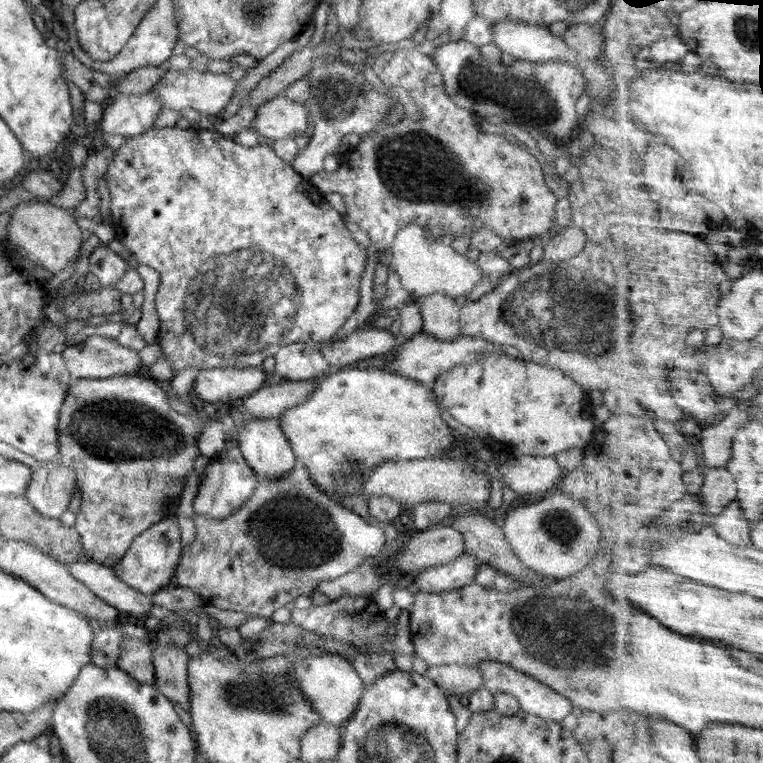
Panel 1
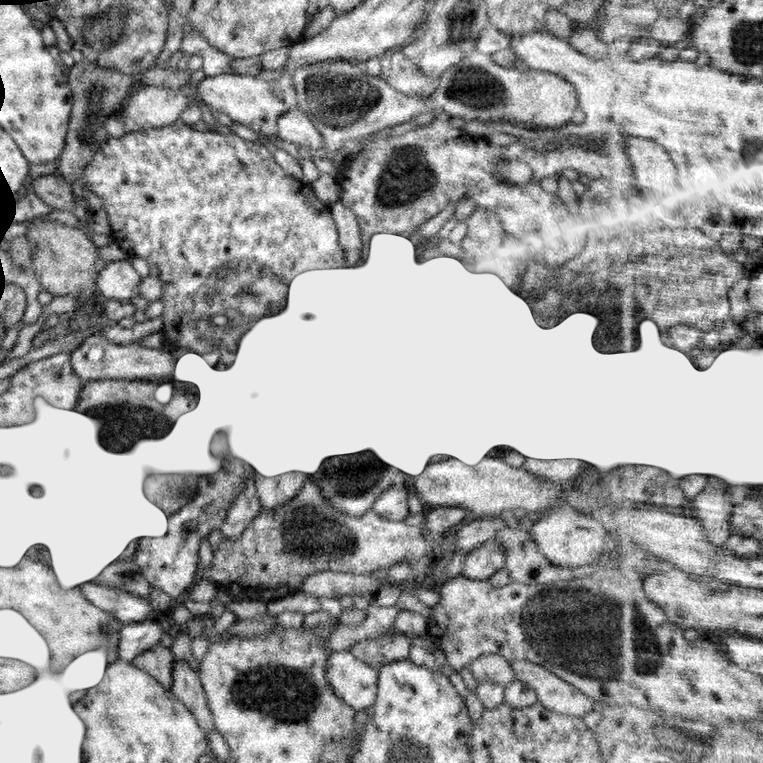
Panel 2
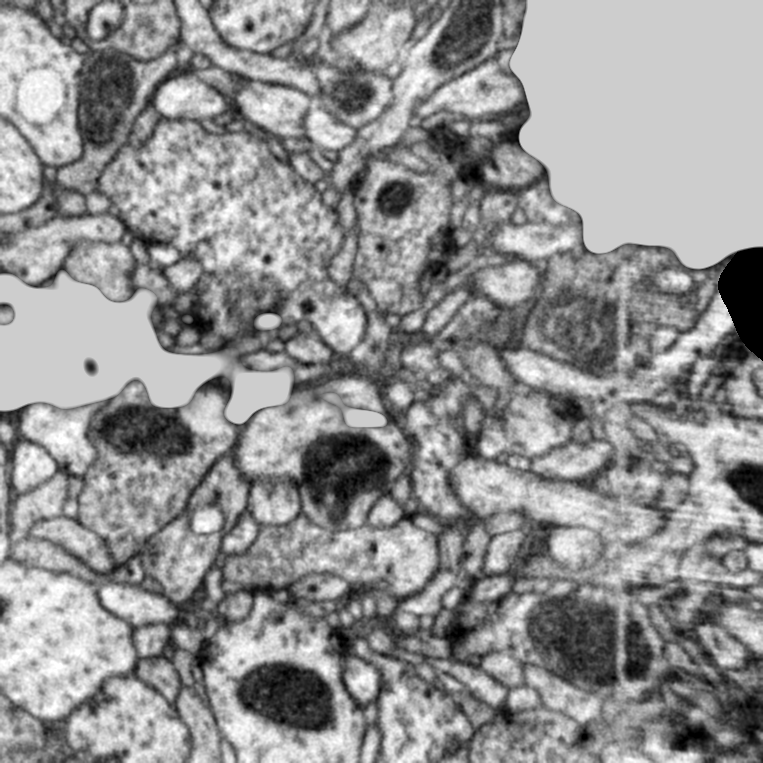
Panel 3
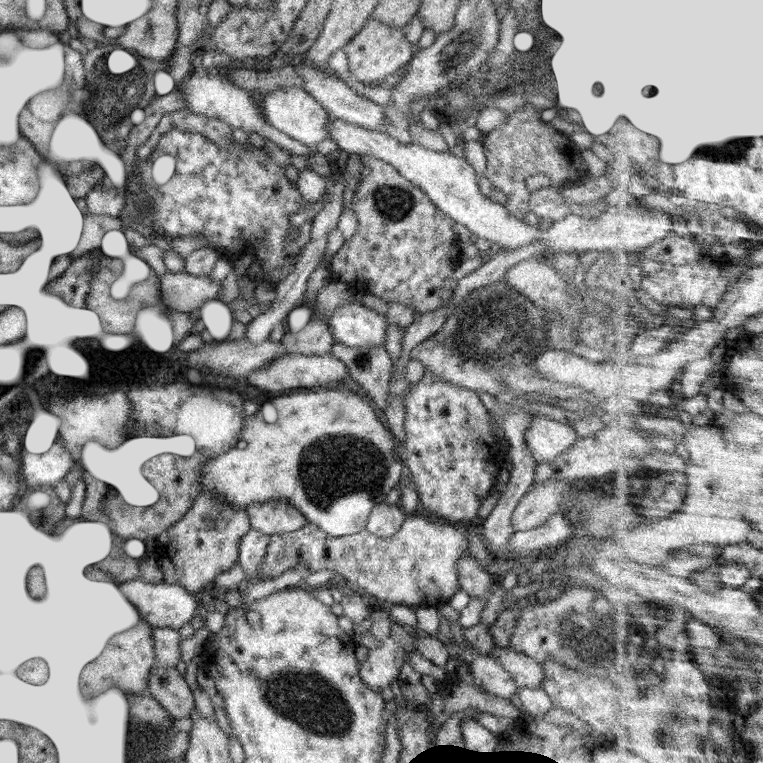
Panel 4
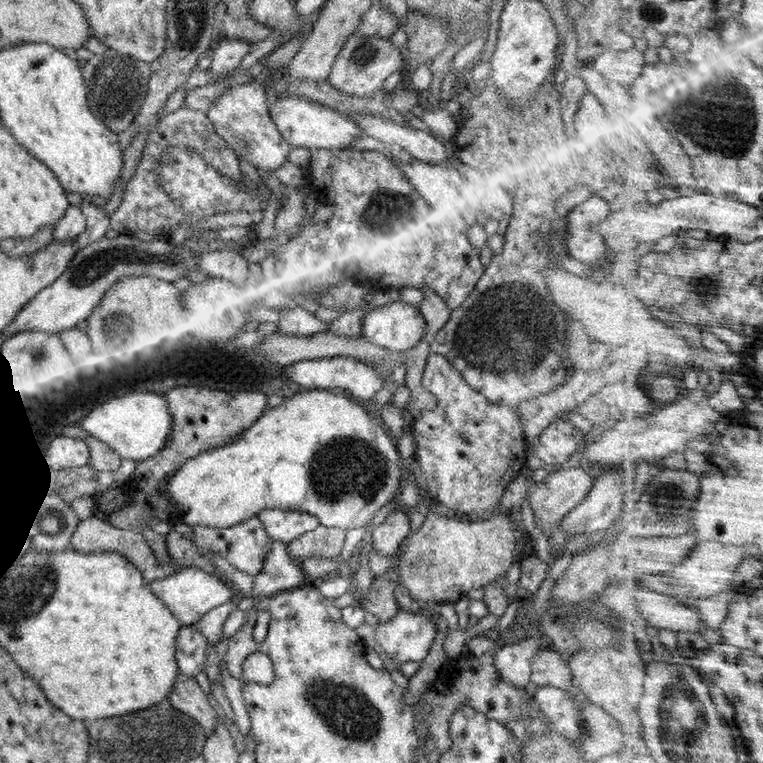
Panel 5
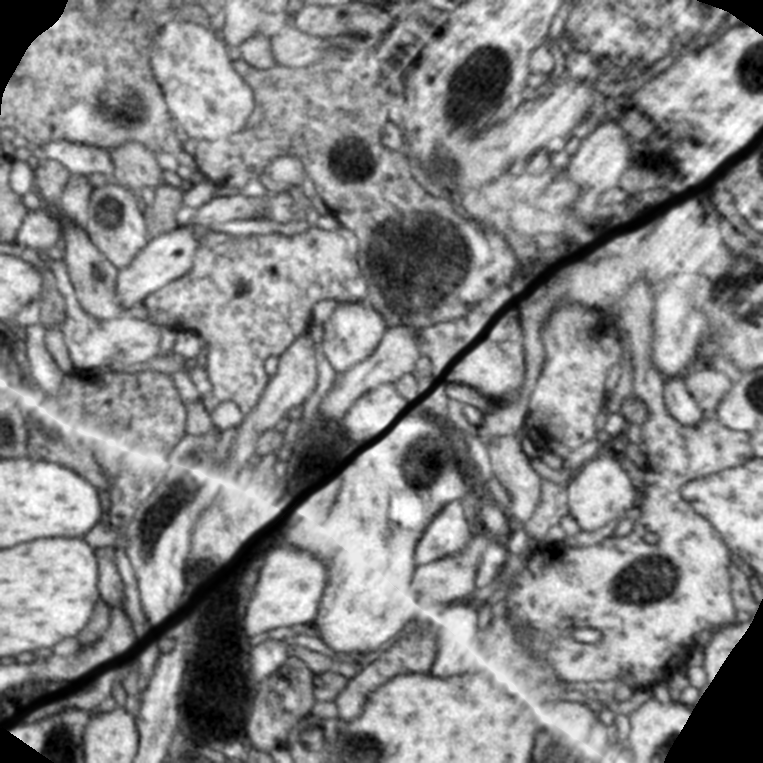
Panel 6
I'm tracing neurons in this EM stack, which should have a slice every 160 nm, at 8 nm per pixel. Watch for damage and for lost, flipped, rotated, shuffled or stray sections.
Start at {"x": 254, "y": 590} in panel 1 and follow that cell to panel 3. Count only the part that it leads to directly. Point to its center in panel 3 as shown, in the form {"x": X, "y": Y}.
{"x": 406, "y": 557}

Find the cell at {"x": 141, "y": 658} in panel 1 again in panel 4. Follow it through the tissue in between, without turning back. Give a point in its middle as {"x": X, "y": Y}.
{"x": 166, "y": 686}

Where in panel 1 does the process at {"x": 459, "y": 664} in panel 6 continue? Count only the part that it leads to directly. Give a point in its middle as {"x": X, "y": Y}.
{"x": 44, "y": 572}

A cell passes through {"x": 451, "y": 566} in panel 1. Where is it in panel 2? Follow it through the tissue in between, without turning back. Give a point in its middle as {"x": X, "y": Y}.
{"x": 480, "y": 564}

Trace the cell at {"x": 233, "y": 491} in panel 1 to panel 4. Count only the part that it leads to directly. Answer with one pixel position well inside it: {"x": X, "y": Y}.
{"x": 253, "y": 548}

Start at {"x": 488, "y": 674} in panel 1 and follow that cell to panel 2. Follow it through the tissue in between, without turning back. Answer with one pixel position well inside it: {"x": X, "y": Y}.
{"x": 552, "y": 693}

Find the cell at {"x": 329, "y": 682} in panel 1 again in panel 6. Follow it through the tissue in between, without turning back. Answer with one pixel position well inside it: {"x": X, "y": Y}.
{"x": 599, "y": 492}

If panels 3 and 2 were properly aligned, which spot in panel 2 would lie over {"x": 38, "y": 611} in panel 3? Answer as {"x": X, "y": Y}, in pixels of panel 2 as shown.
{"x": 44, "y": 608}

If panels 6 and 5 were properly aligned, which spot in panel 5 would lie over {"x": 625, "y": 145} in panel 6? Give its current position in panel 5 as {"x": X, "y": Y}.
{"x": 726, "y": 442}

